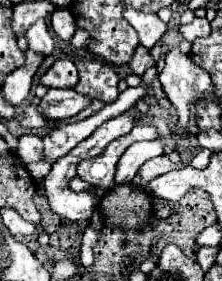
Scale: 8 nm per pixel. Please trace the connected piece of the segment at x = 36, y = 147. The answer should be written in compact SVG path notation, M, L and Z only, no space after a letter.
M25 134L19 138L17 155L21 160L24 160L26 164L40 160L40 152L42 152L40 140L42 140L42 138L32 136L32 134Z

